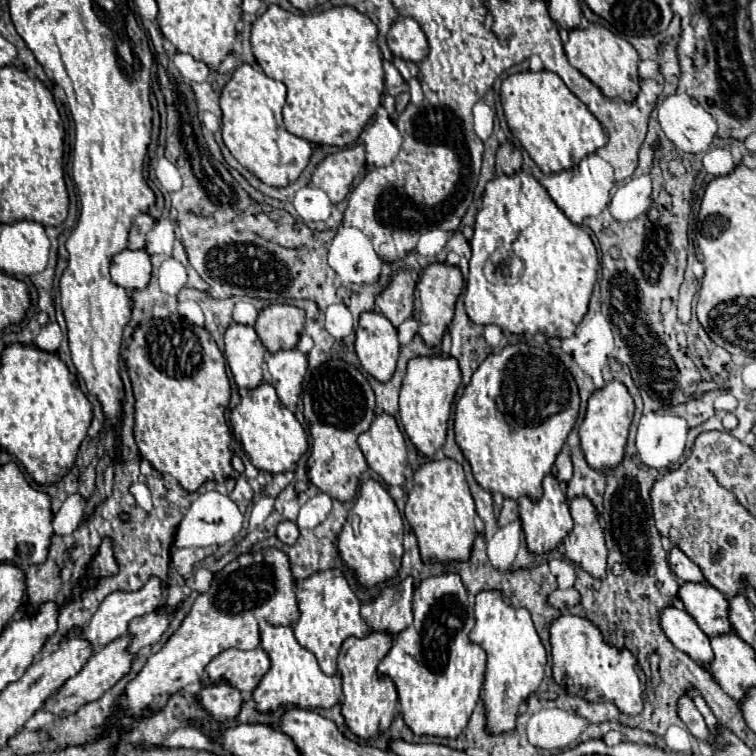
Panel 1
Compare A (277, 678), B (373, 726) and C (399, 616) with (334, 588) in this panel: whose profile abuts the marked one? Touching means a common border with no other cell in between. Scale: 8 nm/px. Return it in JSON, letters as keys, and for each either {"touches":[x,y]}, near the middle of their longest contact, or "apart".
{"A":{"touches":[312,653]},"B":{"touches":[342,644]},"C":{"touches":[363,619]}}

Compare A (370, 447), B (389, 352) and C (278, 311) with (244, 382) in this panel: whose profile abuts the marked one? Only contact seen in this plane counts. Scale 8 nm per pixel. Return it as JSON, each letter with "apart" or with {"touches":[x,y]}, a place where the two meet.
{"A":"apart","B":"apart","C":{"touches":[259,339]}}

